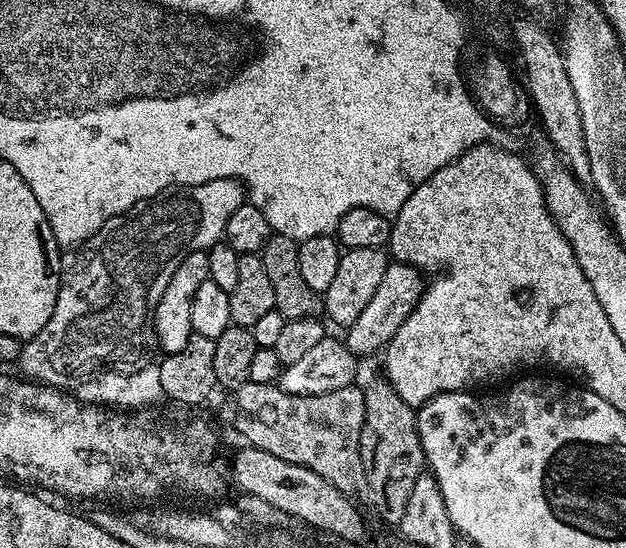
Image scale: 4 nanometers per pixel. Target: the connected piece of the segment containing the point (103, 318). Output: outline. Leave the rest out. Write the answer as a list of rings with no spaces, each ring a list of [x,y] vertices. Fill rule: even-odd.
[[[236,178],[207,180],[207,184],[175,186],[159,192],[155,196],[144,198],[142,202],[137,202],[130,210],[125,210],[121,214],[116,214],[111,220],[107,220],[107,224],[103,224],[103,228],[99,228],[99,232],[95,232],[86,242],[82,242],[81,245],[72,247],[62,257],[61,287],[59,288],[59,296],[55,300],[55,312],[51,312],[51,320],[47,320],[44,328],[22,345],[21,357],[19,359],[19,367],[21,366],[22,370],[20,373],[26,379],[36,379],[38,383],[54,386],[57,390],[69,392],[74,389],[72,386],[81,386],[88,378],[89,381],[96,379],[98,374],[106,370],[130,374],[131,372],[139,372],[139,368],[147,368],[154,365],[155,359],[159,354],[159,347],[157,344],[157,333],[153,327],[153,313],[163,296],[163,292],[167,292],[167,284],[171,284],[171,276],[175,276],[175,268],[179,268],[181,261],[191,252],[196,250],[208,251],[209,247],[218,245],[222,241],[225,229],[227,228],[227,220],[231,220],[231,212],[235,212],[235,208],[246,205],[246,202],[247,191]]]

